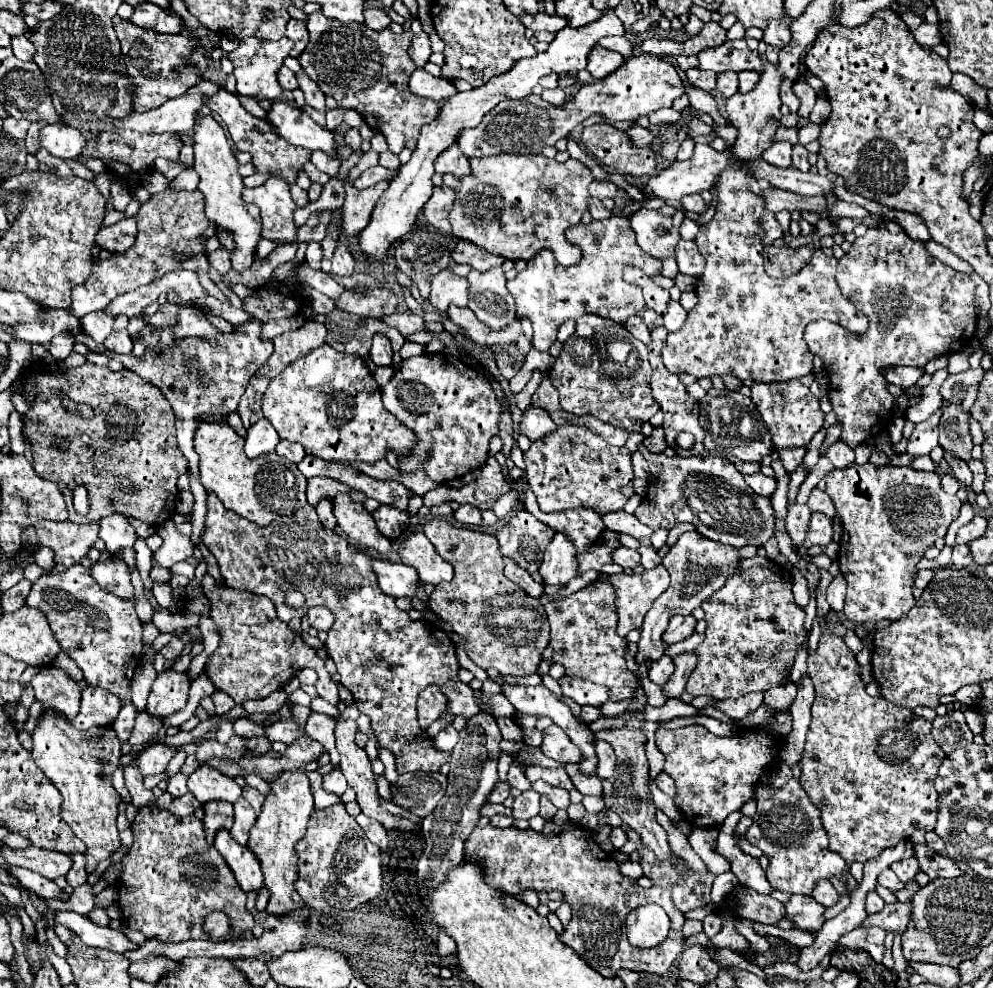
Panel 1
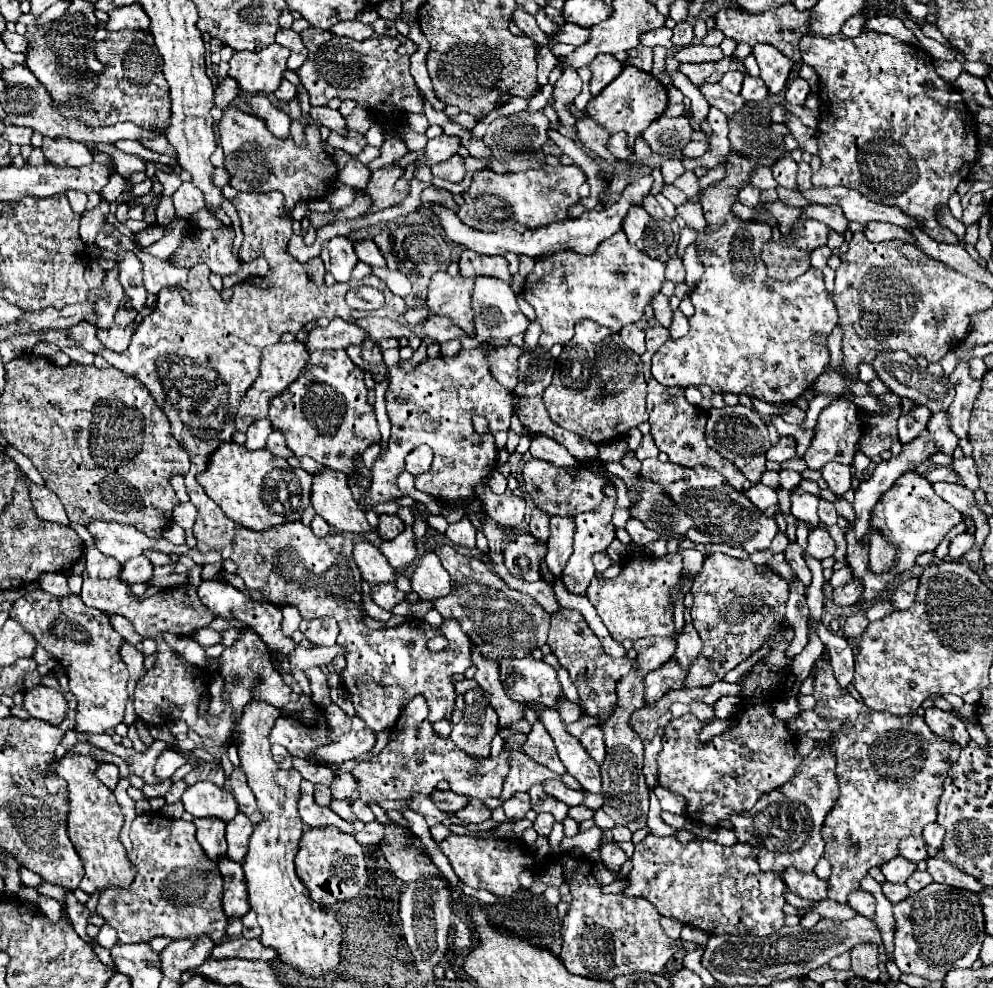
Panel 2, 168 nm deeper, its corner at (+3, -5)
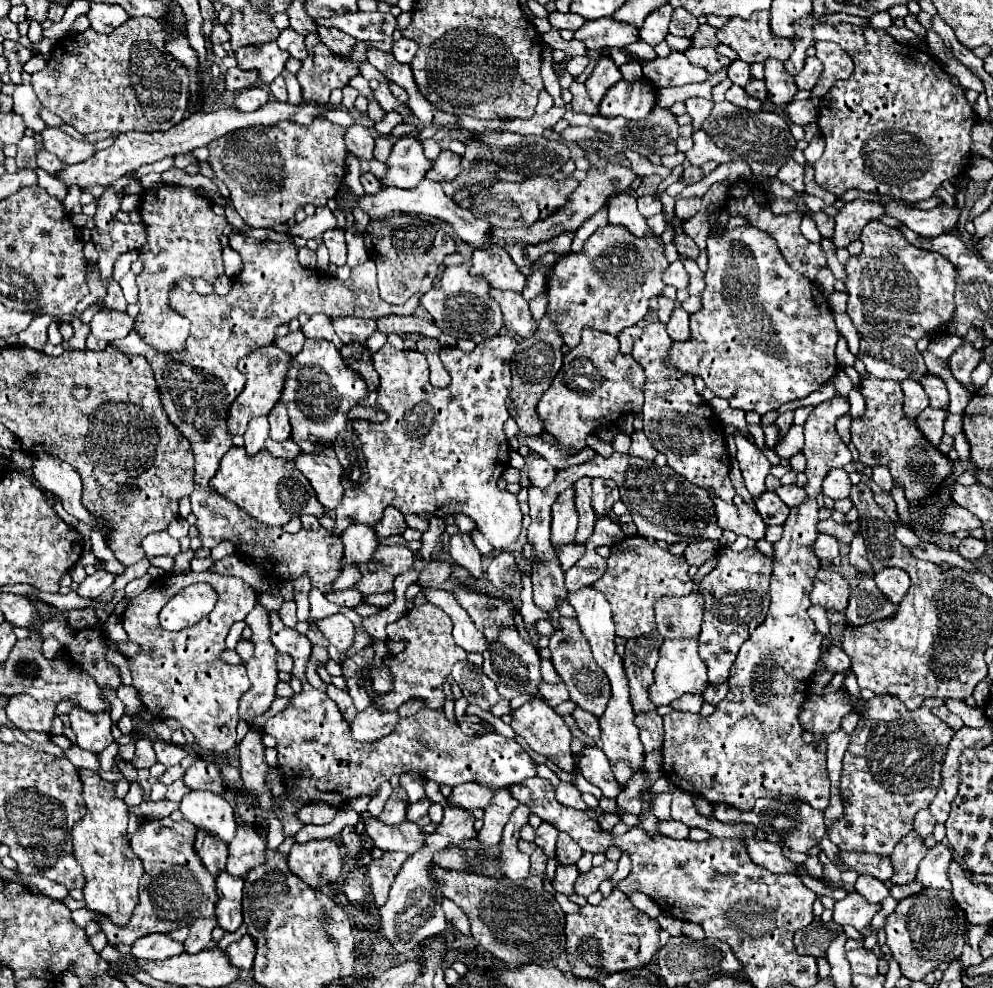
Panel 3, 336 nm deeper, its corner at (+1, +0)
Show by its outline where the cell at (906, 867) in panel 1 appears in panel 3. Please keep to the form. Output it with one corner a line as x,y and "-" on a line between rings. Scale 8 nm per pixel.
910,831
894,847
894,853
890,855
892,867
894,867
894,875
890,881
896,885
912,883
916,879
918,863
924,859
924,855
926,855
926,845
922,843
922,839
914,831

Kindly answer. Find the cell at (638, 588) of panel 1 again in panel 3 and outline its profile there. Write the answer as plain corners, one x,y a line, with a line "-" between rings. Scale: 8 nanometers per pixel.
626,537
618,545
612,545
606,573
594,583
602,591
612,607
612,617
618,637
640,637
656,629
654,603
664,595
682,597
692,593
692,581
688,577
688,565
684,555
672,555
668,549
650,545
644,537

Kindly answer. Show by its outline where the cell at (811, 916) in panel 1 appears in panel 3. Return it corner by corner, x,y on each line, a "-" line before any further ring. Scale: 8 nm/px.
854,891
854,893
848,893
844,899
836,901
834,921
840,925
852,925
862,931
872,921
872,917
878,909
880,909
880,905
868,903
862,895
858,895

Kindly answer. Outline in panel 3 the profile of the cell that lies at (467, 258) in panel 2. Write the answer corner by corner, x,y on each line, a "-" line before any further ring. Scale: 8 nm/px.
490,247
488,251
472,253
470,273
484,277
496,289
512,289
520,293
524,289
526,277
518,271
512,257
504,247

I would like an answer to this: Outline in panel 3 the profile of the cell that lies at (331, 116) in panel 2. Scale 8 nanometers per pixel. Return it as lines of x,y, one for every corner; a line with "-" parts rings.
350,125
344,133
344,141
346,141
346,147
358,157
358,159
372,159
372,151
374,151
374,139
372,135
368,133
368,129
364,125

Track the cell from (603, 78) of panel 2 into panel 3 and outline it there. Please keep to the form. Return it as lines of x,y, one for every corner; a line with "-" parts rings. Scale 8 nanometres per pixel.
602,57
586,81
590,99
598,105
600,99
604,97
604,91
608,91
608,87
612,87
612,83
618,83
620,79
622,79
622,73
614,65
614,61
610,57

